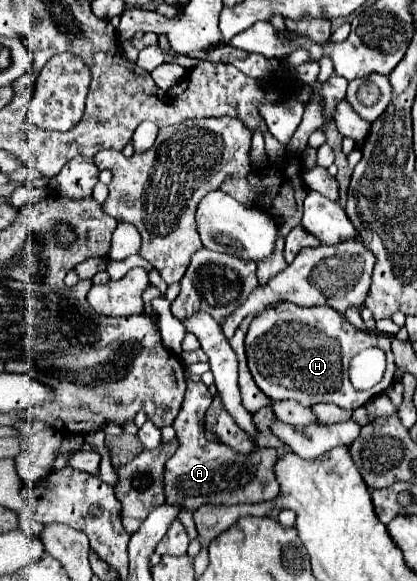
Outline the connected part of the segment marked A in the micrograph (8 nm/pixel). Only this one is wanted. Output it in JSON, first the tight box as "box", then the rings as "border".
{"box":[165,373,279,509],"border":[[[185,373],[187,393],[183,407],[173,427],[179,442],[179,449],[167,461],[165,469],[165,503],[181,505],[183,509],[197,509],[203,503],[263,503],[279,495],[279,483],[275,479],[273,465],[279,459],[271,447],[257,447],[251,453],[235,453],[223,443],[209,443],[204,435],[205,413],[213,401],[201,377]]]}

